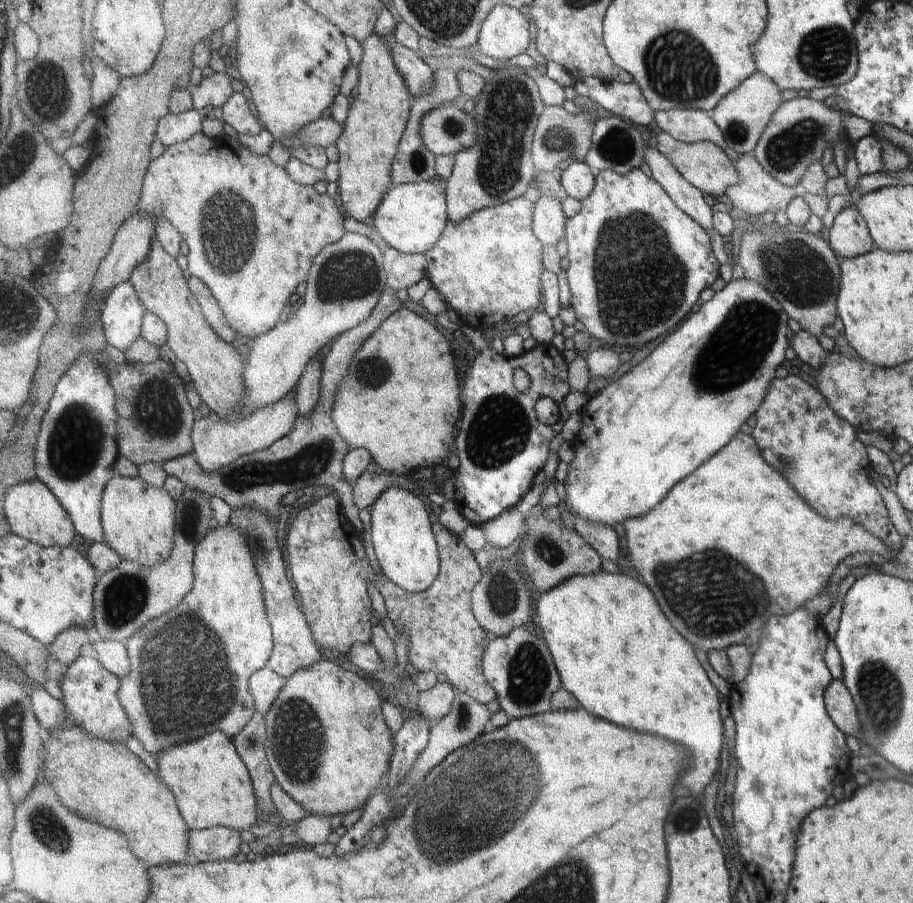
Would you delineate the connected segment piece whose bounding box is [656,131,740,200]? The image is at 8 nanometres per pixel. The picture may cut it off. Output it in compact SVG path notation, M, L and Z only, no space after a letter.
M661 131L657 136L656 146L677 171L697 190L711 195L716 200L724 200L725 190L738 182L739 175L732 166L732 155L727 150L715 146L711 142L683 143L673 138L671 134Z

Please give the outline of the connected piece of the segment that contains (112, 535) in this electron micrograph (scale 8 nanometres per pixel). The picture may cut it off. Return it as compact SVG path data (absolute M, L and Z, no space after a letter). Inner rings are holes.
M113 477L103 493L102 522L105 543L123 561L155 567L172 557L176 546L176 501L164 488L156 488L140 477Z

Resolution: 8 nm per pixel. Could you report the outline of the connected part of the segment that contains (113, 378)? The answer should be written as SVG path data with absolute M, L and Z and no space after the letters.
M105 352L98 357L98 362L116 395L120 455L139 467L144 463L161 465L194 452L192 429L196 421L193 406L187 400L183 380L171 364L161 359L151 364L133 364L129 361L117 364Z

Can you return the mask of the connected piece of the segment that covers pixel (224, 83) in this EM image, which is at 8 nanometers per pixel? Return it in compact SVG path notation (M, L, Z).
M215 73L211 78L204 77L198 85L190 84L188 91L193 98L193 109L203 111L205 106L223 106L235 94L231 78L225 73Z

